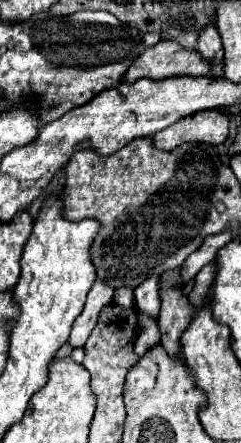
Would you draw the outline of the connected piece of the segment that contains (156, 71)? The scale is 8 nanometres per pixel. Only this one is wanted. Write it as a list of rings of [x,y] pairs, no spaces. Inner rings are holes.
[[[159,41],[155,47],[149,47],[141,53],[141,57],[137,57],[133,61],[133,65],[127,69],[127,73],[121,77],[123,83],[133,83],[139,79],[153,79],[153,81],[161,81],[161,79],[169,79],[169,77],[203,77],[205,75],[205,61],[201,61],[199,53],[195,49],[183,49],[181,45],[177,45],[175,41]]]

